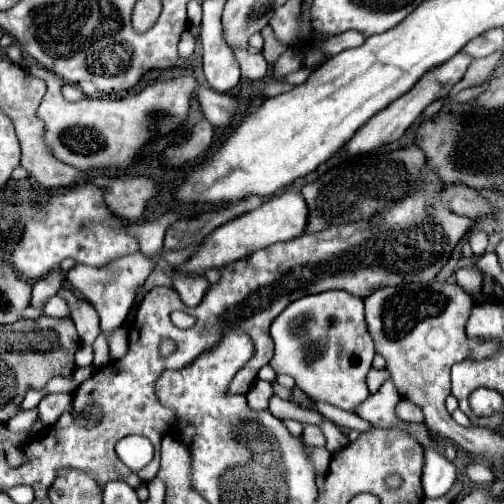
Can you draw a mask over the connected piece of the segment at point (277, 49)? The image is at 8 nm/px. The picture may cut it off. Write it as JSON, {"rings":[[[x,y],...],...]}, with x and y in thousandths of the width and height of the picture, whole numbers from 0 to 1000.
{"rings":[[[530,50],[518,69],[522,69],[522,81],[526,81],[526,89],[522,89],[522,113],[526,113],[534,125],[546,125],[550,113],[569,97],[569,89],[562,89],[562,85],[546,73],[538,50]]]}

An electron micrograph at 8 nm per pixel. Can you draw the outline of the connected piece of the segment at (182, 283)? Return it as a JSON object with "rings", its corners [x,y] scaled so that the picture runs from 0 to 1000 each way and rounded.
{"rings":[[[343,538],[343,569],[371,609],[387,609],[399,597],[399,585],[415,573],[415,558],[407,550],[379,550]]]}

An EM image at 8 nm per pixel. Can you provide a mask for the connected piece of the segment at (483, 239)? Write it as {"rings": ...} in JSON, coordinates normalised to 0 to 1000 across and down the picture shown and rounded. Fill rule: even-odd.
{"rings":[[[935,454],[931,458],[931,482],[935,482],[935,494],[942,506],[958,506],[962,490],[966,490],[966,466],[950,454]]]}

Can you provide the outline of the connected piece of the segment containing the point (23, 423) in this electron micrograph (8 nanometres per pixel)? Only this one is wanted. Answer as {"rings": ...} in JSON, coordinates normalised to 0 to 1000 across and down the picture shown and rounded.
{"rings":[[[73,812],[38,815],[30,827],[22,827],[22,831],[10,839],[10,847],[14,847],[22,859],[62,863],[62,847],[65,847],[69,835],[73,835]]]}

